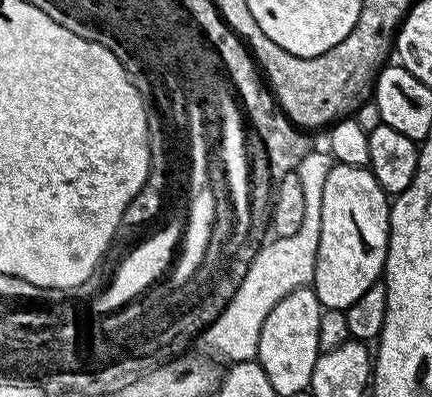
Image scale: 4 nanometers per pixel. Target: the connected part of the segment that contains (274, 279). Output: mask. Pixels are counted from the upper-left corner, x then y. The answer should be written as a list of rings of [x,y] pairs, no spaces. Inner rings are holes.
[[[327,150],[305,154],[301,166],[297,166],[295,173],[297,178],[301,178],[301,191],[305,194],[305,222],[301,222],[301,227],[289,234],[289,238],[275,236],[268,239],[250,257],[245,267],[245,278],[241,278],[241,286],[237,286],[237,294],[233,294],[229,306],[225,306],[219,317],[199,335],[198,347],[203,347],[202,351],[208,357],[227,360],[231,364],[256,359],[261,326],[265,326],[265,318],[269,318],[273,306],[277,306],[281,298],[293,294],[293,290],[308,287],[314,281],[317,246],[321,242],[321,194],[325,194],[325,178],[329,178],[329,170],[335,166],[335,159]]]

